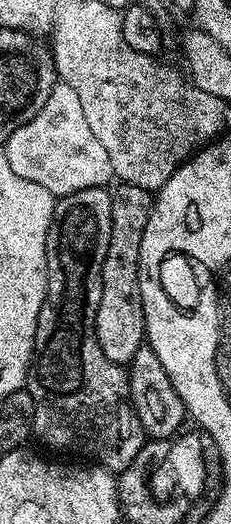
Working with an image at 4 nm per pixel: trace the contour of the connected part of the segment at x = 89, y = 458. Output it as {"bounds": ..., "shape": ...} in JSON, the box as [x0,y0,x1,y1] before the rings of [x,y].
{"bounds":[25,186,145,472],"shape":[[[107,186],[81,188],[81,192],[64,194],[56,201],[47,233],[47,295],[37,316],[35,352],[31,356],[25,388],[33,396],[34,433],[38,437],[40,434],[49,445],[67,454],[76,454],[79,457],[76,459],[104,466],[112,472],[121,472],[129,468],[137,452],[141,452],[145,435],[141,420],[137,420],[135,409],[131,407],[127,371],[109,360],[105,352],[101,352],[95,331],[97,304],[101,304],[103,261],[109,248],[112,216],[111,190]]]}

